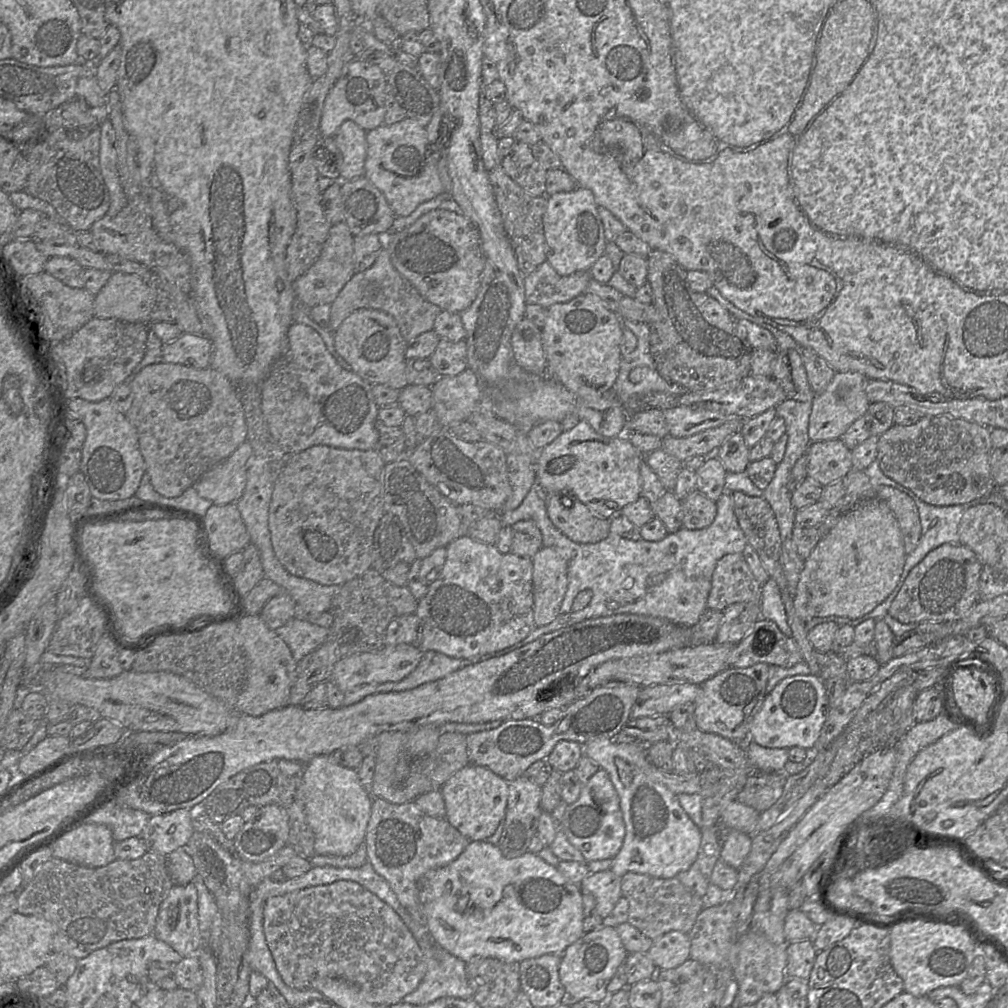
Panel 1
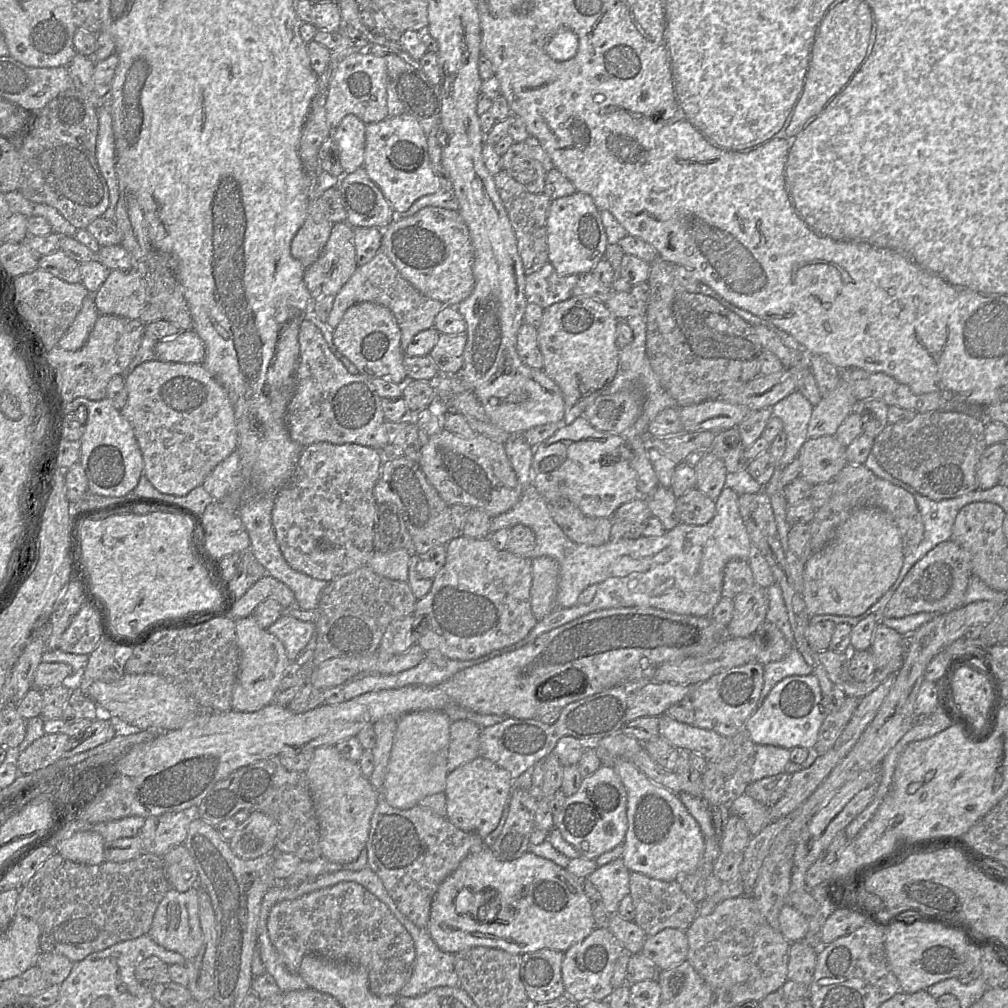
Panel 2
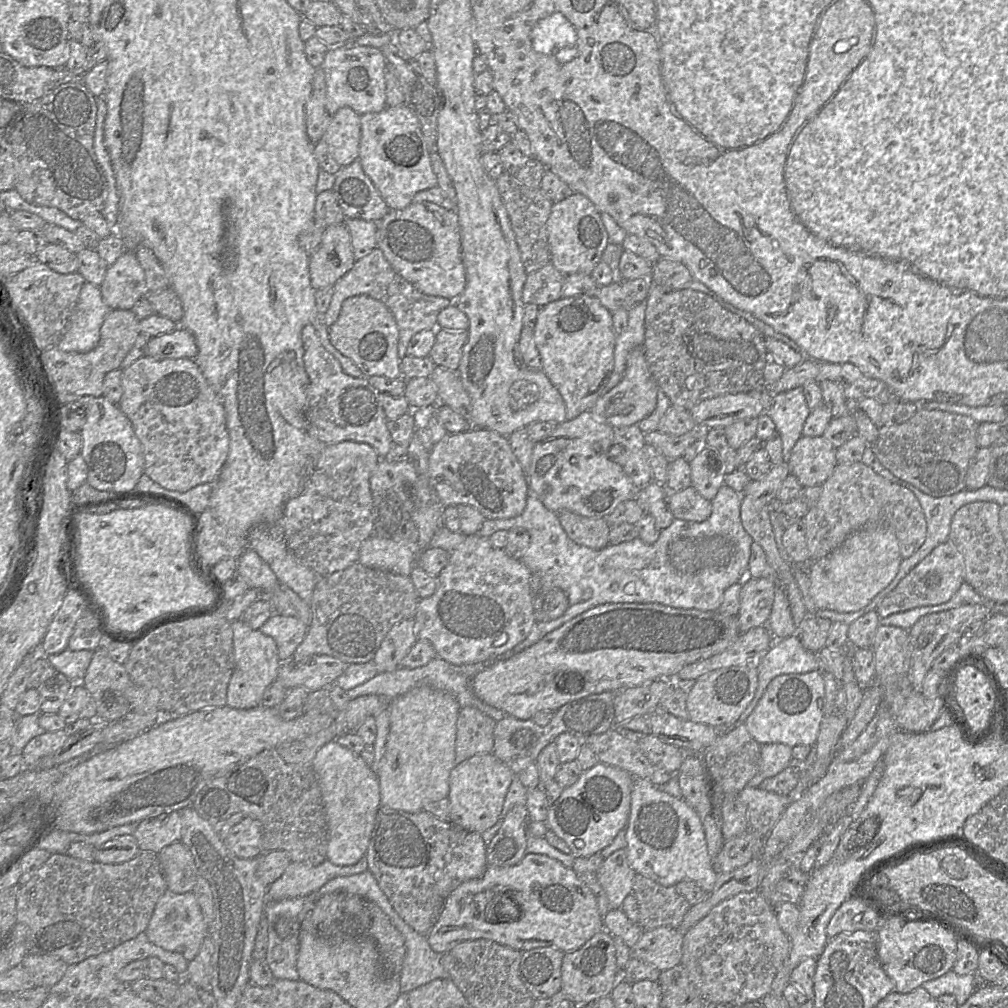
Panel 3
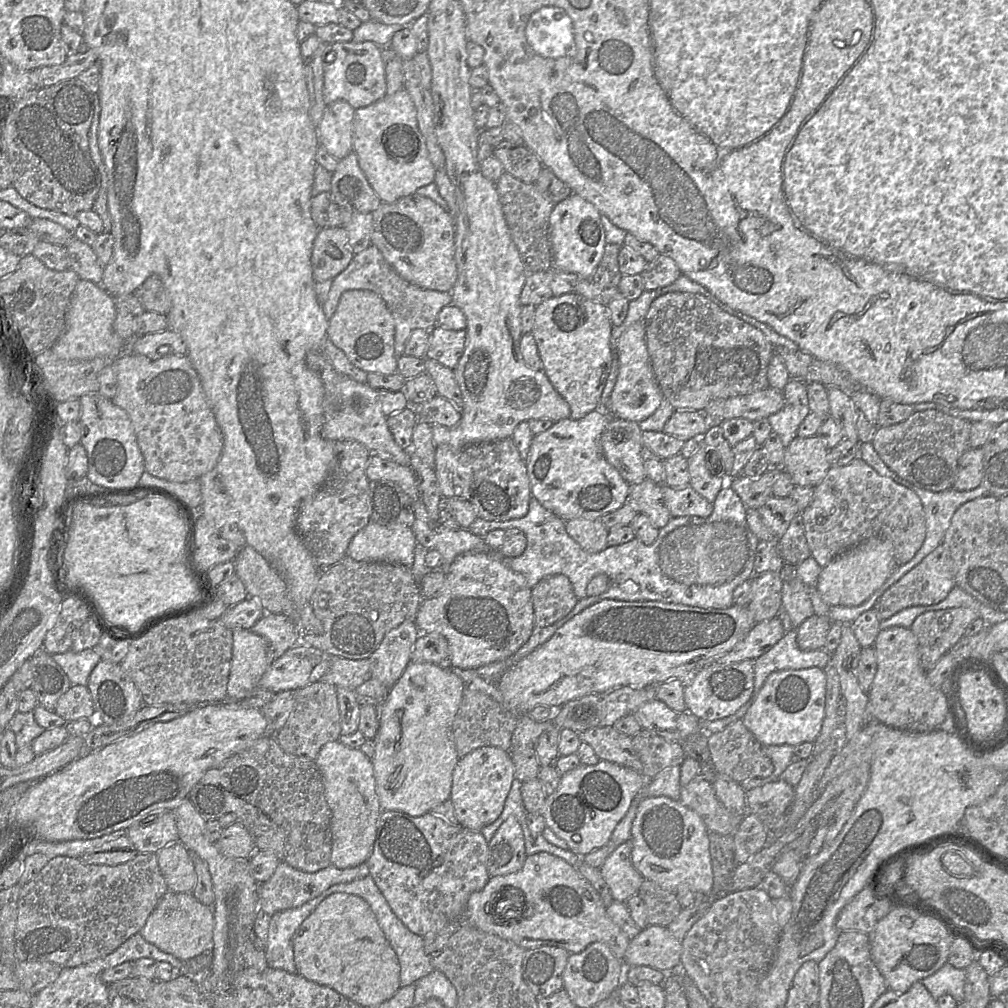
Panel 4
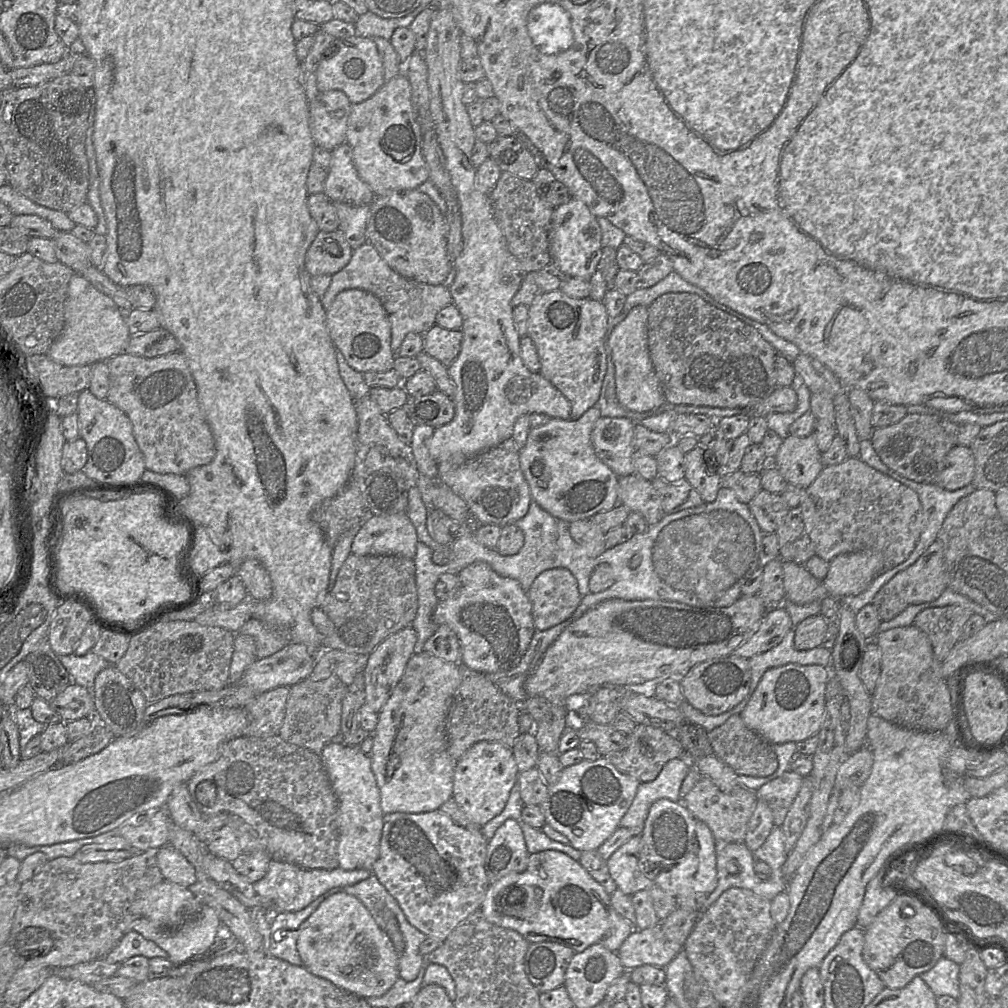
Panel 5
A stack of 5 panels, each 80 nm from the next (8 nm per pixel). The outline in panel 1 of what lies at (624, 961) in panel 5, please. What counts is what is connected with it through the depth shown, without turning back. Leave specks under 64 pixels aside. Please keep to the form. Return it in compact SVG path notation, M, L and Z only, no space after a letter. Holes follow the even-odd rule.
M670 931L652 941L646 954L660 969L675 968L690 958L690 939L687 933Z

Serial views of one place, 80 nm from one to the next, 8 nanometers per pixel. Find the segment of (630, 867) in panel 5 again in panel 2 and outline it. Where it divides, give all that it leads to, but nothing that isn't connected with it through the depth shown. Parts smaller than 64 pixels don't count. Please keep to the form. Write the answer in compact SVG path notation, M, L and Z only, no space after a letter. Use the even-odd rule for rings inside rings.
M620 857L598 867L587 877L601 894L609 915L616 914L621 900L629 895L630 873Z

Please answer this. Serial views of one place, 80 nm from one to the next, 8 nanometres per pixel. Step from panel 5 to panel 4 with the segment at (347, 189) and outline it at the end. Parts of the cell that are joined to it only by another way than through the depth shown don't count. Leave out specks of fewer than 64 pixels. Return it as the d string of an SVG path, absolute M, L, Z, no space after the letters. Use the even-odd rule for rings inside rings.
M353 151L338 160L332 173L329 193L331 199L344 211L372 213L382 203L366 179Z

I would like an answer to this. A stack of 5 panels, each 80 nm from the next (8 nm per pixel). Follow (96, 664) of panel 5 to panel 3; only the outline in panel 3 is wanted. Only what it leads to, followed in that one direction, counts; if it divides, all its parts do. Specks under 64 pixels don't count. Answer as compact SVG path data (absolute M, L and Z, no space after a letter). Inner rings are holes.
M66 648L60 653L45 656L57 672L65 675L73 683L79 683L91 662L93 651L73 651Z

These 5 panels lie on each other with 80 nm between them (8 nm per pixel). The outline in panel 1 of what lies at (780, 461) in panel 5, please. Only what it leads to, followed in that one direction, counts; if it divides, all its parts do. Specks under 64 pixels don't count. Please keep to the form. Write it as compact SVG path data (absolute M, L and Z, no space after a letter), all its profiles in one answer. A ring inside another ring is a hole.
M841 439L811 443L808 457L808 477L822 487L841 481L853 470L851 450Z

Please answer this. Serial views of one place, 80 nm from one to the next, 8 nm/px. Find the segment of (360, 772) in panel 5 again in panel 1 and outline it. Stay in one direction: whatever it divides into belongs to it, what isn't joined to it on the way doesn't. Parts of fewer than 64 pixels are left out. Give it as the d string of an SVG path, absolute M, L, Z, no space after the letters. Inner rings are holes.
M331 755L308 762L302 775L306 819L315 836L315 853L349 856L365 841L373 796L362 786L358 772L335 764Z

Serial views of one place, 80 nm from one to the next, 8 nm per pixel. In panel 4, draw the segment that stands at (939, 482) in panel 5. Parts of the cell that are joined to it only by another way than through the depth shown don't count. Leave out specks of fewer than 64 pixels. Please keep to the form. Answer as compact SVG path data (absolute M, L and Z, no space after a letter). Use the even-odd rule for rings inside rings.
M981 447L969 448L958 460L953 488L958 491L973 490L983 478L983 451Z

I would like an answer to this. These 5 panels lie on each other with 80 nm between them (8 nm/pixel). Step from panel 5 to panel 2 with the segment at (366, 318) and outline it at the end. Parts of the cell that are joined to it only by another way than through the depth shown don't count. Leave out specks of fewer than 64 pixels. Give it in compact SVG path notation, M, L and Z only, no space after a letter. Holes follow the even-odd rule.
M372 302L356 303L346 310L332 333L337 350L369 380L382 378L397 384L404 384L408 380L403 366L405 354L401 350L401 331L388 308Z

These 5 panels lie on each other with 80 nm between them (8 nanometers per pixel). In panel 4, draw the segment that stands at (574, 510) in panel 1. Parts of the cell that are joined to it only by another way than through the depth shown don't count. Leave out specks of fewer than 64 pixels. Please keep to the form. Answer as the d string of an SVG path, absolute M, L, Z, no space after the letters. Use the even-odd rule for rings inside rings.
M570 519L565 521L565 527L570 537L586 551L600 552L608 546L609 530L600 519Z

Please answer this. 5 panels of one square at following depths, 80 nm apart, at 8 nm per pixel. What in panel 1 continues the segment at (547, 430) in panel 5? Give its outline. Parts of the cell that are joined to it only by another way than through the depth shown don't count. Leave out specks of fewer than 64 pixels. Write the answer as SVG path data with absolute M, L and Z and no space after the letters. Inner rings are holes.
M586 421L561 434L538 452L535 463L537 487L543 493L568 493L575 496L595 515L611 520L622 508L641 496L640 466L643 455L624 435L606 437L597 433Z

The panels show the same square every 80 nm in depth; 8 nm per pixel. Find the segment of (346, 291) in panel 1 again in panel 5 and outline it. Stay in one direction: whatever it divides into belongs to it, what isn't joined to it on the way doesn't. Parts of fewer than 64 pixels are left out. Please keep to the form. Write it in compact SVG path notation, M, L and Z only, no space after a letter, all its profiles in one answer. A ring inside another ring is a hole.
M369 242L354 249L349 263L331 276L331 283L320 298L323 308L329 309L336 295L347 289L365 290L380 300L391 325L391 349L394 353L408 333L426 333L435 325L437 313L452 303L448 284L430 285L403 277L382 259Z

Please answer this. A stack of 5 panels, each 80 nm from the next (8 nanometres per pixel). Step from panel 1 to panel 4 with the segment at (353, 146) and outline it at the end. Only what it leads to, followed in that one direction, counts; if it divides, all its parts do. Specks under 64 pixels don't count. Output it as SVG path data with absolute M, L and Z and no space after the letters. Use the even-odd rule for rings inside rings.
M337 100L326 105L317 126L319 145L337 160L353 151L354 108L345 100Z

